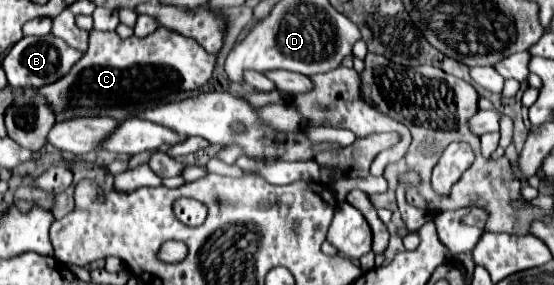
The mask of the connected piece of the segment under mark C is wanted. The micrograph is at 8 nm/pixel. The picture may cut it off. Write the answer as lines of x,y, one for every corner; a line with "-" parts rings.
162,26
146,38
130,36
126,40
122,40
116,32
90,30
88,50
80,62
76,62
64,78
44,86
38,92
46,96
54,112
68,106
118,106
130,110
130,100
132,108
146,108
166,100
170,94
202,88
212,76
214,62
216,54
208,54
192,38
164,30

